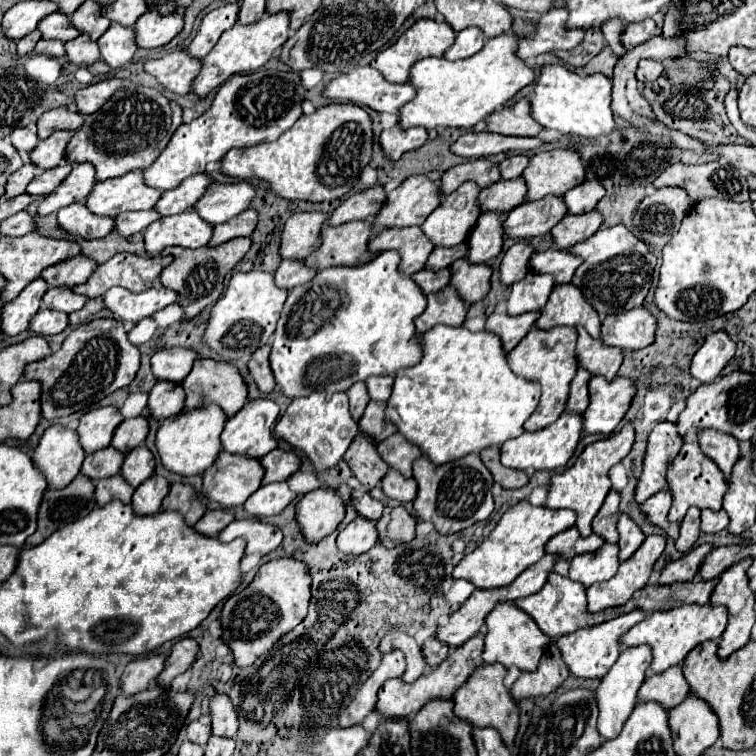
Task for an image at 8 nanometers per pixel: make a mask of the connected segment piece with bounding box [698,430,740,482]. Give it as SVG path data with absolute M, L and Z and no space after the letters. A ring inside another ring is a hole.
M714 430L700 432L698 440L700 440L700 446L706 452L706 456L716 462L716 466L722 470L726 482L730 482L732 466L740 458L738 440L734 440L734 436L726 436L724 432L714 432Z

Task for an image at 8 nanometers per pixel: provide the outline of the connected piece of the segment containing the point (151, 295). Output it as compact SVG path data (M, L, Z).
M114 286L104 294L104 306L114 314L114 318L136 324L142 318L148 318L154 312L166 308L168 304L174 304L176 298L178 294L166 288L158 288L158 290L150 288L146 292L134 294L130 290Z

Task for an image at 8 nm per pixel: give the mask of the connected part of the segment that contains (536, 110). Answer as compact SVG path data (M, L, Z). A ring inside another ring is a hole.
M546 64L542 66L540 76L534 82L534 92L528 98L530 116L542 128L558 130L560 134L576 134L584 138L610 134L614 130L614 118L610 110L610 90L612 90L612 84L602 74L580 78L564 64Z

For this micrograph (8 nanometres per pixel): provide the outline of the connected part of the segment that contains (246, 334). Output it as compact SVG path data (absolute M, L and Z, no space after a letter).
M236 272L228 284L226 294L212 306L212 318L204 332L204 340L226 362L248 360L254 350L268 344L270 336L274 334L286 296L288 292L276 286L272 272Z

